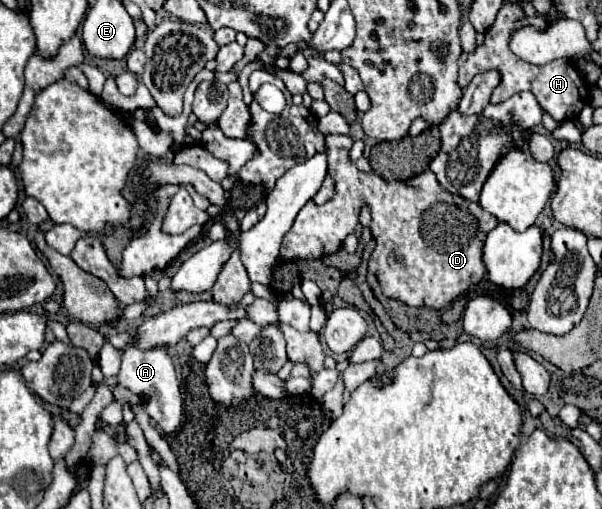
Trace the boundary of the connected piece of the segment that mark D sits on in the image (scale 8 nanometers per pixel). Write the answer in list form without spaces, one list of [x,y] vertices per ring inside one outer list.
[[[348,137],[348,145],[326,145],[327,171],[334,177],[336,195],[314,209],[309,209],[309,204],[300,209],[294,225],[284,235],[280,257],[316,259],[338,251],[346,235],[354,232],[360,207],[368,203],[372,217],[370,230],[376,239],[368,271],[376,273],[382,293],[414,307],[448,309],[458,295],[486,277],[482,261],[484,241],[498,225],[498,219],[482,209],[480,203],[448,193],[430,169],[408,181],[392,183],[374,173],[362,173],[348,159],[352,143]]]

